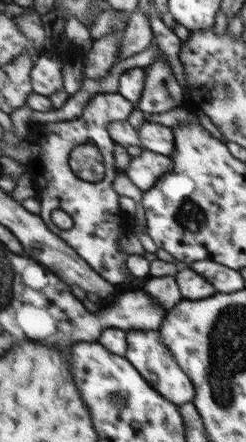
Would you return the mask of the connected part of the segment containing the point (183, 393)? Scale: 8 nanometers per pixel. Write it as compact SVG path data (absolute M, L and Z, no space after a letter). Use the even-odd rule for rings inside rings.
M131 329L129 332L126 331L126 340L129 344L125 353L126 359L139 371L151 388L154 388L165 400L178 406L192 402L197 390L178 361L163 344L158 330Z

